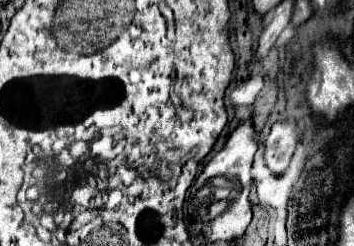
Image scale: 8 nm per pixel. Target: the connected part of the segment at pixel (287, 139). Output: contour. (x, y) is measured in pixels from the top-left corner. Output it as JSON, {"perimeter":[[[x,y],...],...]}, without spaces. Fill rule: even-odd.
{"perimeter":[[[277,122],[271,126],[271,132],[265,140],[265,164],[273,174],[283,174],[283,170],[289,166],[289,160],[293,156],[297,138],[295,138],[295,124],[289,122]]]}

